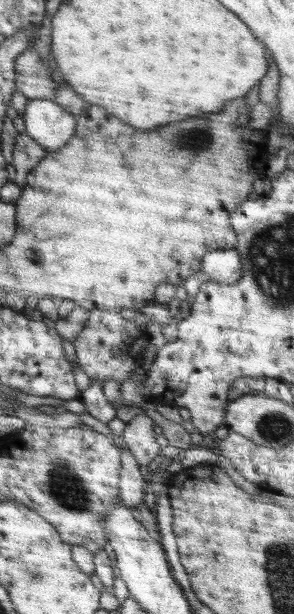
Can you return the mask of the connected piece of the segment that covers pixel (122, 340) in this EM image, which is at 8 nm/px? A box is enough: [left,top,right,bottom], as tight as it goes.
[73,308,149,388]

